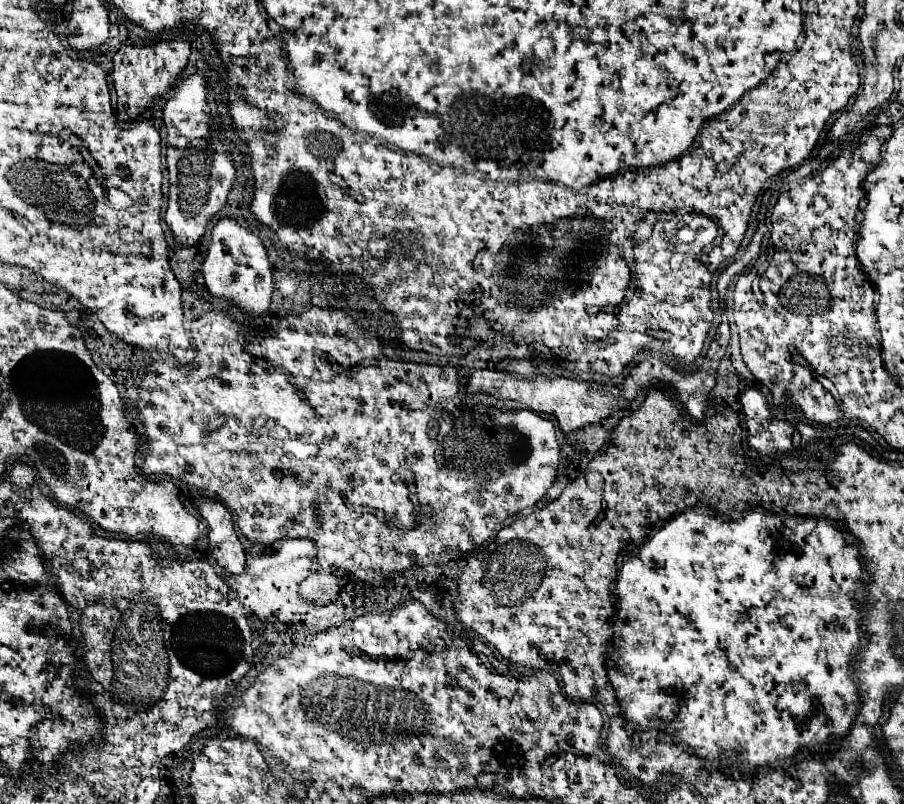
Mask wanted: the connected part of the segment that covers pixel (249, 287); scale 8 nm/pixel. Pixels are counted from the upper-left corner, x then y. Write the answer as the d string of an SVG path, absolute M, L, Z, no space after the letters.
M223 217L213 227L203 261L203 275L211 295L231 299L249 315L267 315L273 291L273 269L269 263L267 247L255 231L239 225L237 219Z

